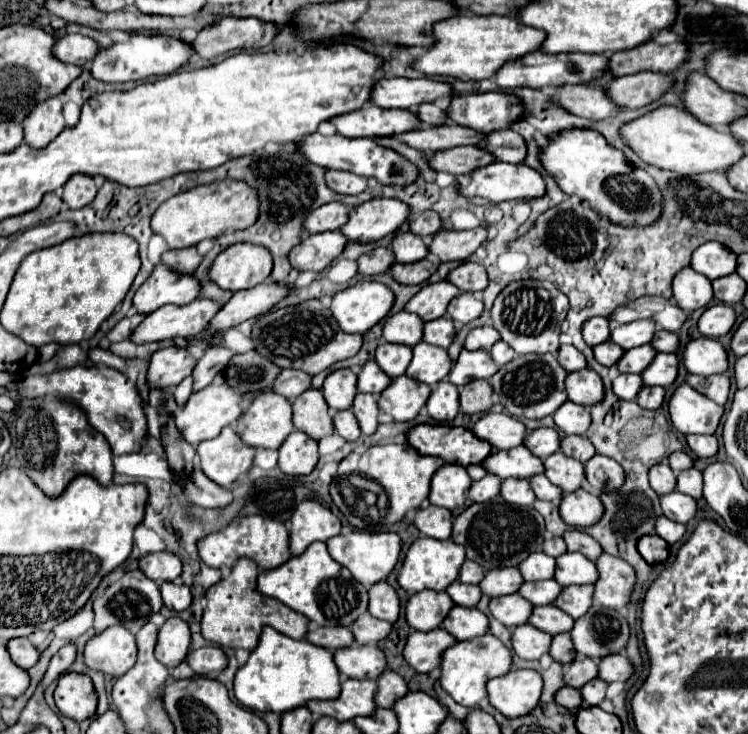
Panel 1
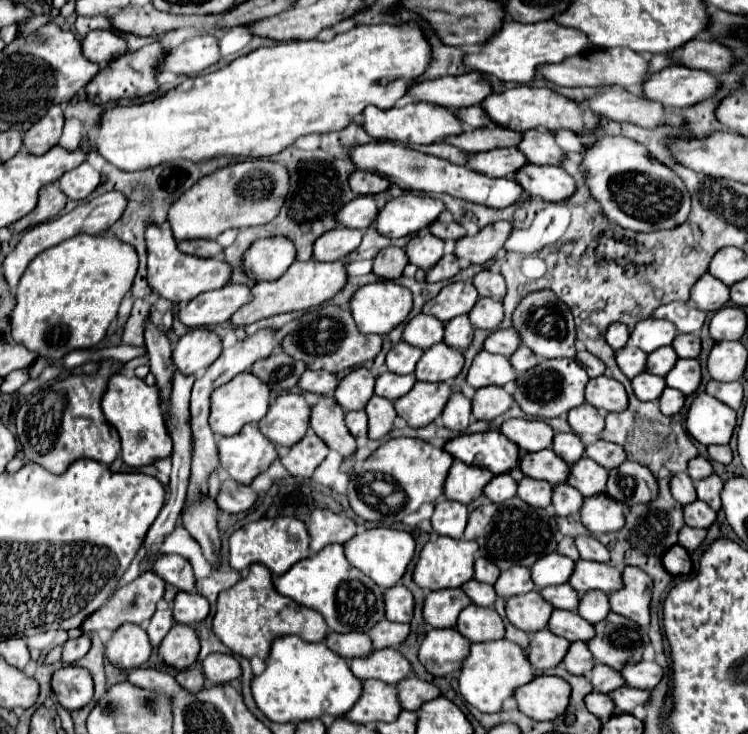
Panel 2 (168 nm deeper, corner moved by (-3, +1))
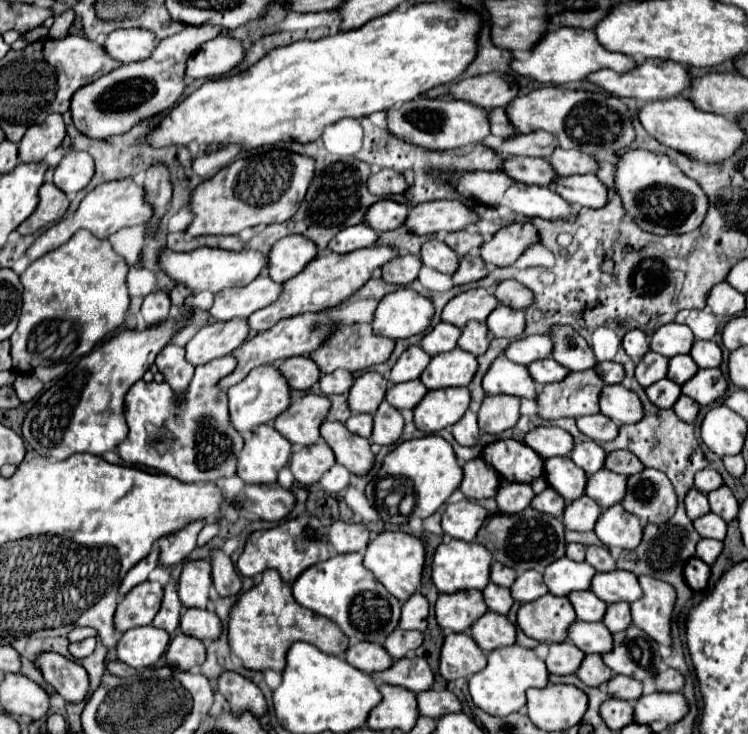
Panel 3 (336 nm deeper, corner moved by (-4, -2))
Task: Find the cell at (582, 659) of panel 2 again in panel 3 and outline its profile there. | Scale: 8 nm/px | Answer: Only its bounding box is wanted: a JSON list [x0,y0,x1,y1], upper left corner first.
[577,654,613,686]

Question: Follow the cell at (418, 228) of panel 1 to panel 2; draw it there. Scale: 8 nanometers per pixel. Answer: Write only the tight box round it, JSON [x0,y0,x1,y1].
[430,221,466,241]

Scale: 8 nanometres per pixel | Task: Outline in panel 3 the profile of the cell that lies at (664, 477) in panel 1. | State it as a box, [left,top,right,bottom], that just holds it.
[685,488,709,520]

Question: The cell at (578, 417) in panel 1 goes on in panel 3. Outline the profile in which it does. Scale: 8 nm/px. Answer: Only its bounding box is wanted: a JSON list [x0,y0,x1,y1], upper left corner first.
[577,414,617,442]

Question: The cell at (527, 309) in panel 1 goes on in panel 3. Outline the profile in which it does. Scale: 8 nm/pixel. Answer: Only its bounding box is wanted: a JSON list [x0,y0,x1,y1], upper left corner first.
[551,326,597,370]

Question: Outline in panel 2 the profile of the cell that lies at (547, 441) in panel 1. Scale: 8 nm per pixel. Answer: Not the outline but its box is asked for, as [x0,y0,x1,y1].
[552,433,584,465]

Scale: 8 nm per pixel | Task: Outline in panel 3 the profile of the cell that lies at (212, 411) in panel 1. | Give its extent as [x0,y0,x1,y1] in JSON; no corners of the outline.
[227,364,289,434]

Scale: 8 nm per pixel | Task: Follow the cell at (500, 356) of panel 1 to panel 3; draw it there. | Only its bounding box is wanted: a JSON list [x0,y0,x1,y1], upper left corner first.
[527,358,569,384]

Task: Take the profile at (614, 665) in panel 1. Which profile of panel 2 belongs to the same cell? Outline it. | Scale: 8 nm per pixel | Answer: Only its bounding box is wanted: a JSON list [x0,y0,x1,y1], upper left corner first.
[622,661,664,689]

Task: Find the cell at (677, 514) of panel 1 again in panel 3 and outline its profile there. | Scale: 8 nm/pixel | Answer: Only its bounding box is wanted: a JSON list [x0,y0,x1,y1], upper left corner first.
[693,514,727,540]

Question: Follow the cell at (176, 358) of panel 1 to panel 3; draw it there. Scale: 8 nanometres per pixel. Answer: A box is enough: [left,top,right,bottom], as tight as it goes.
[185,318,249,366]

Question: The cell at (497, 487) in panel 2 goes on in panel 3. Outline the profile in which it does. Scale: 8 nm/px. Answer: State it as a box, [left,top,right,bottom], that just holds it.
[497,482,535,514]

